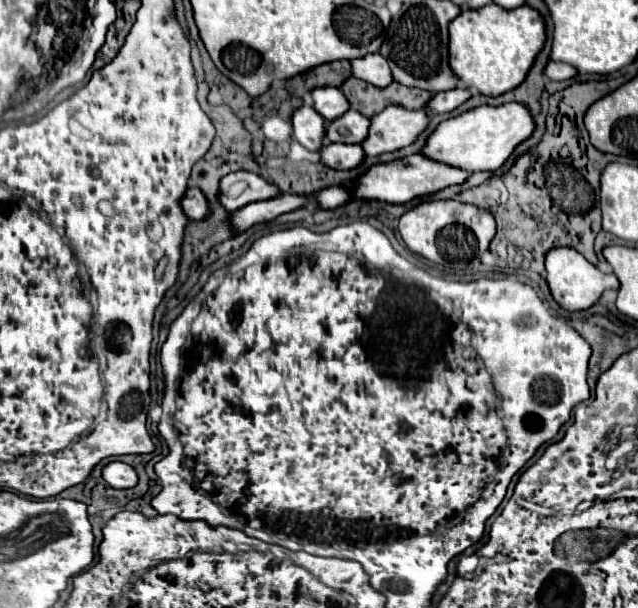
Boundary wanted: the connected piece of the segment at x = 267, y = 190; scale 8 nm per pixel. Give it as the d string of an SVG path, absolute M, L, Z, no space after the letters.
M234 171L222 177L218 203L226 211L236 211L252 201L272 199L278 195L278 189L264 177L248 171Z

